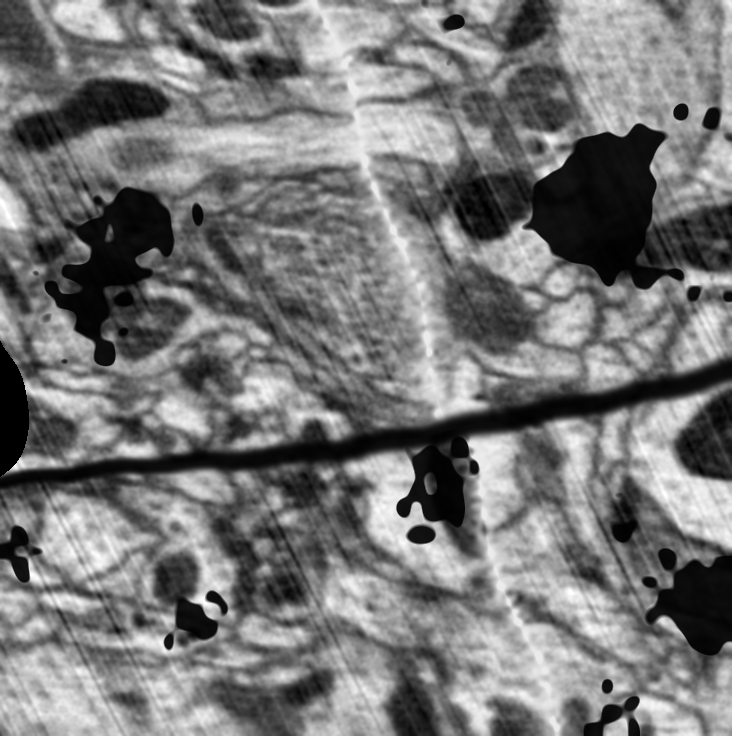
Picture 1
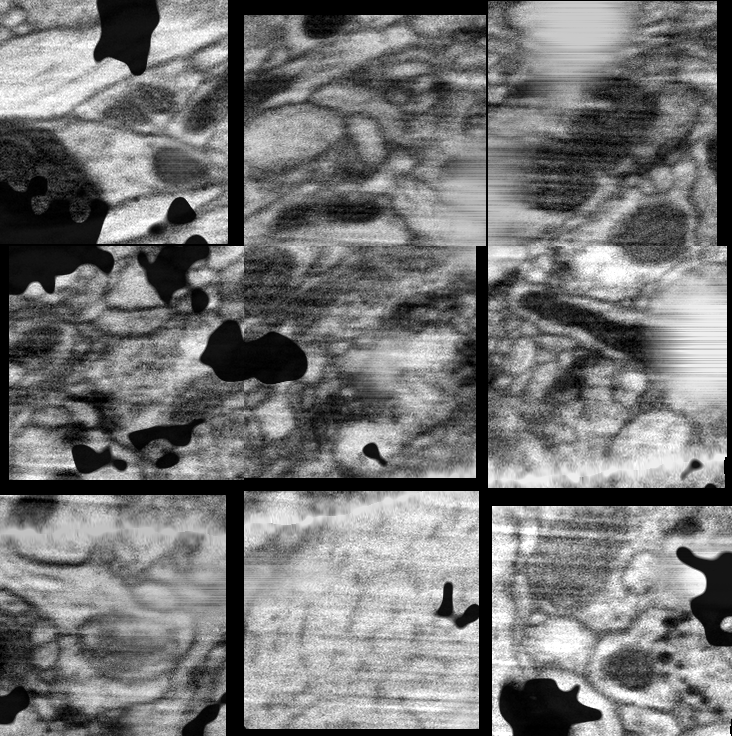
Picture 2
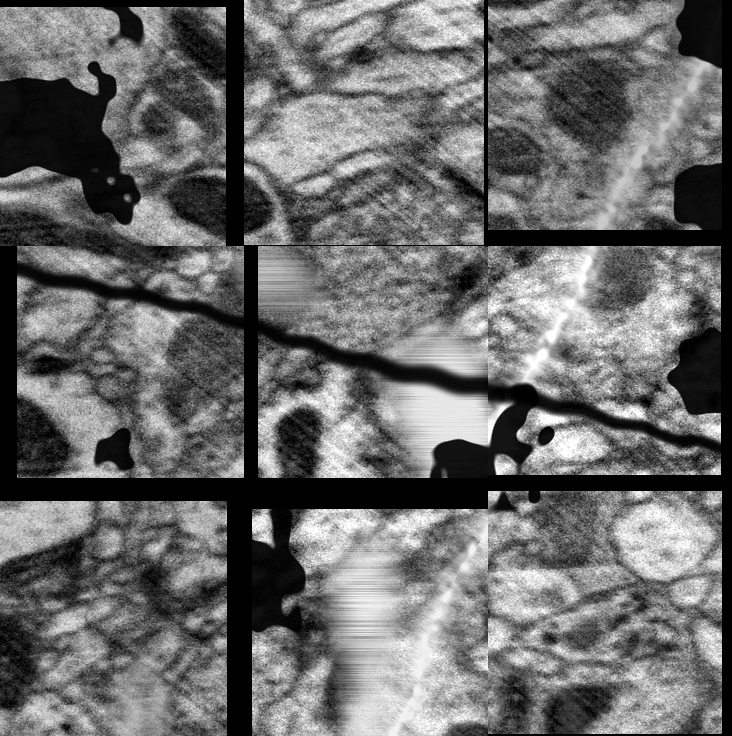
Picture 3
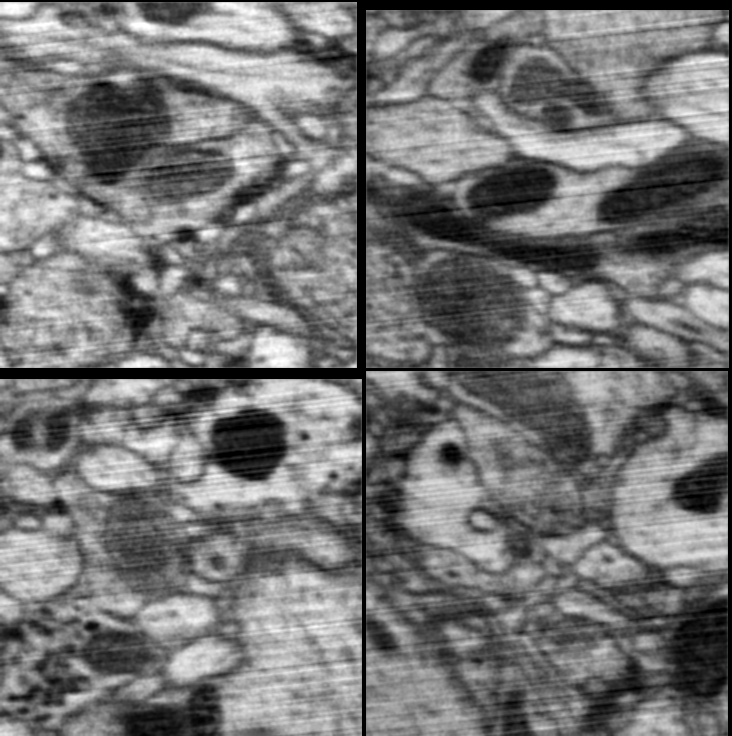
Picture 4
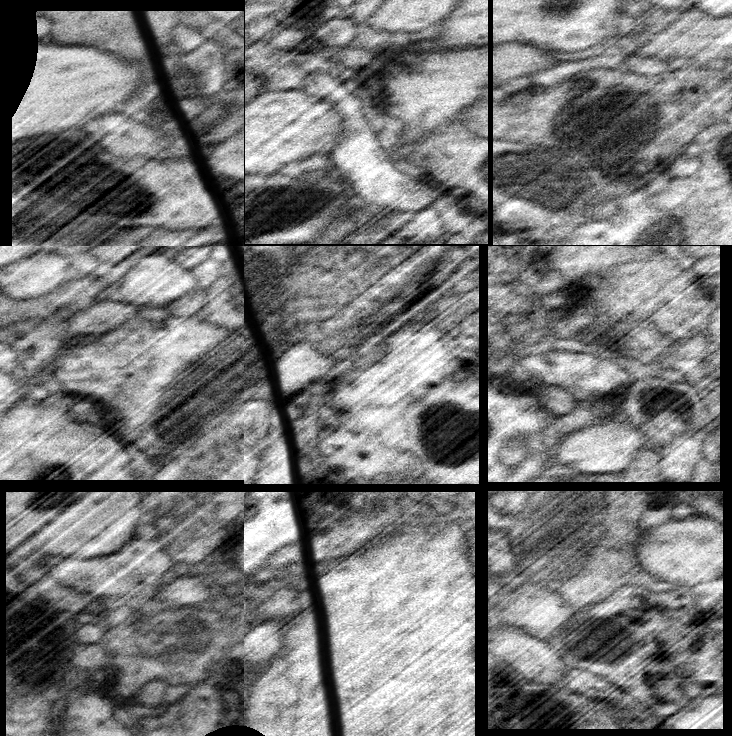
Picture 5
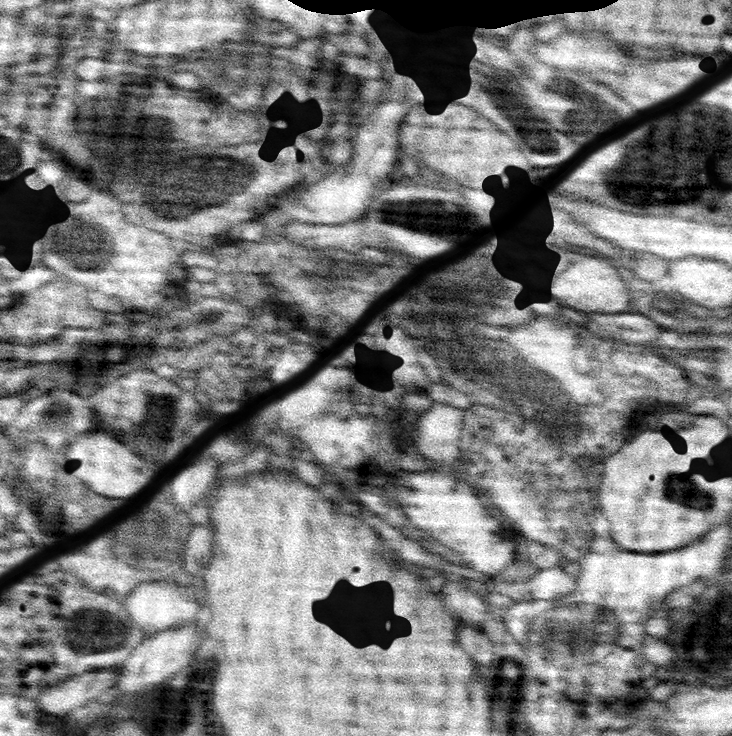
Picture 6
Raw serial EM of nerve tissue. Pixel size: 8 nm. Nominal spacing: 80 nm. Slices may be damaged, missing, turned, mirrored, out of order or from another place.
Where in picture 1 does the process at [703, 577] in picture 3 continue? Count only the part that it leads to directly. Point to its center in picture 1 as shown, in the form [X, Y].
[67, 600]

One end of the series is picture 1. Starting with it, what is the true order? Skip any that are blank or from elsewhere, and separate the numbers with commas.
1, 3, 4, 5, 6, 2

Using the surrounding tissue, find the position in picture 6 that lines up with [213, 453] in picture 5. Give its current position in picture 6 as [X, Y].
[525, 460]

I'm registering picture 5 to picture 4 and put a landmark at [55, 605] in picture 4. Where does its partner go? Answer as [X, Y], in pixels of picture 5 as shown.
[654, 591]

